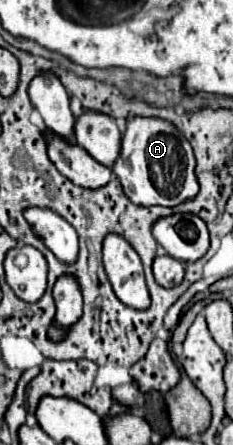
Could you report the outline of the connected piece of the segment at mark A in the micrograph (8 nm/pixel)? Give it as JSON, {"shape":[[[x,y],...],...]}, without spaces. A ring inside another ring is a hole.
{"shape":[[[133,117],[127,121],[127,131],[121,141],[121,159],[113,165],[113,173],[119,177],[129,201],[139,207],[177,207],[199,193],[193,149],[189,141],[163,119]]]}

